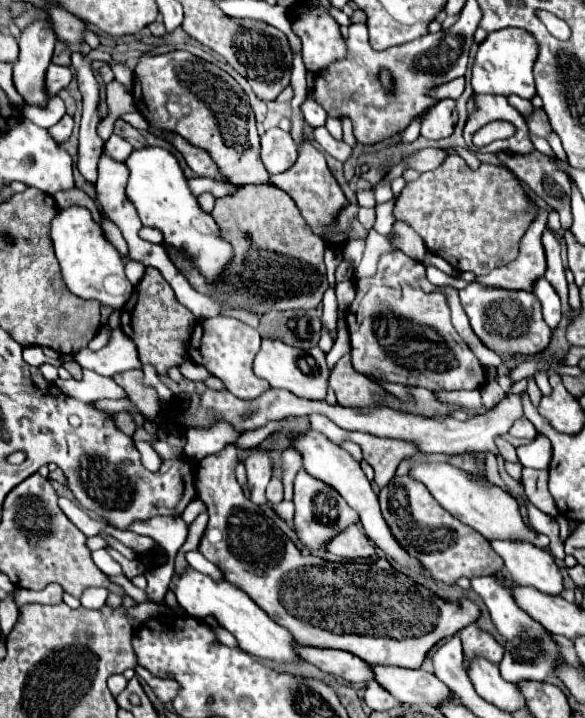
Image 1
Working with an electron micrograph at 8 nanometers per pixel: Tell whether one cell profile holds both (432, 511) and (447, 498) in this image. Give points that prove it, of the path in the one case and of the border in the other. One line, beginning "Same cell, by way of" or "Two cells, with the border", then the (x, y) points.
Two cells, with the border (408, 475), (424, 484), (444, 510), (450, 512), (462, 524), (474, 528), (476, 532), (479, 532), (490, 541)

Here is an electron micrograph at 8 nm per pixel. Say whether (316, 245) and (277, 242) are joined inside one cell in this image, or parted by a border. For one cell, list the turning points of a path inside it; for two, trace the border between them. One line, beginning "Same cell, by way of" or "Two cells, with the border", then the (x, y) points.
Same cell, by way of (316, 250)

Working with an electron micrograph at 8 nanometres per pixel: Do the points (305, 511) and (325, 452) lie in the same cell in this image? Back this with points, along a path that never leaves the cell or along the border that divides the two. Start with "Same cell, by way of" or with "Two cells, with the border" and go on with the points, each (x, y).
Two cells, with the border (303, 468), (315, 479), (321, 480), (328, 484), (328, 486), (335, 488), (340, 493), (340, 496), (359, 514), (360, 524)

